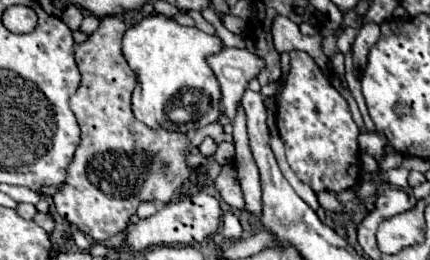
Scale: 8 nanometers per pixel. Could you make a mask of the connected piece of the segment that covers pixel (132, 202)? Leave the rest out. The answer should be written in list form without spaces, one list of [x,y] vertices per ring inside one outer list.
[[[106,16],[100,20],[100,28],[94,34],[90,34],[84,42],[74,44],[74,58],[80,70],[80,86],[70,98],[70,108],[82,134],[74,158],[66,170],[66,180],[62,188],[52,196],[56,212],[80,232],[92,236],[98,244],[104,244],[108,238],[124,232],[128,218],[136,212],[140,202],[150,200],[168,204],[184,180],[188,180],[192,174],[192,170],[186,166],[186,154],[190,152],[188,136],[166,134],[166,130],[150,130],[148,126],[142,126],[130,110],[130,96],[136,86],[136,74],[122,58],[124,32],[126,26],[122,20]]]

